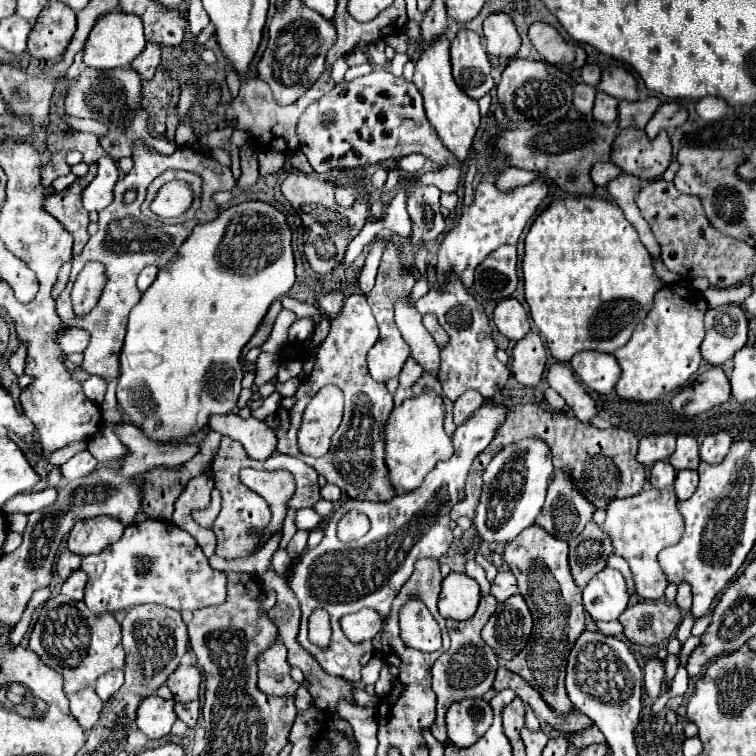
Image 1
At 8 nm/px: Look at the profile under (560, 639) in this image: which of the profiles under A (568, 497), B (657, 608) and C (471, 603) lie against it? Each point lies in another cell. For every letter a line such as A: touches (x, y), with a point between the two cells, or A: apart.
A: touches (550, 533)
B: apart
C: apart

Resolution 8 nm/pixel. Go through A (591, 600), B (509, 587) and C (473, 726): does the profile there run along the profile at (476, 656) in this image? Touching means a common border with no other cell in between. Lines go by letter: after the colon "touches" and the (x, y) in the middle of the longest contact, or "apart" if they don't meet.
A: apart
B: touches (494, 598)
C: touches (447, 710)

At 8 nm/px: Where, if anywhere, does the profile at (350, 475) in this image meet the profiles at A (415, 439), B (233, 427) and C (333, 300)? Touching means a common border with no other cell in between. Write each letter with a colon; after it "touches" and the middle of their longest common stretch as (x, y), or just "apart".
A: touches (383, 452)
B: touches (277, 440)
C: touches (339, 314)

